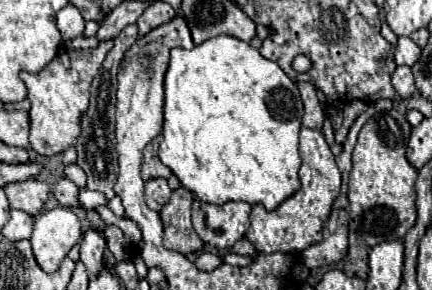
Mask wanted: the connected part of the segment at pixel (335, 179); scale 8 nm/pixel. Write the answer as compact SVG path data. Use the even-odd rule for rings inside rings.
M301 127L299 155L303 161L299 169L299 177L303 179L301 189L283 201L275 211L267 211L263 205L253 205L251 227L245 237L259 253L303 253L309 245L319 243L323 217L329 217L331 205L341 193L341 173L321 131Z

